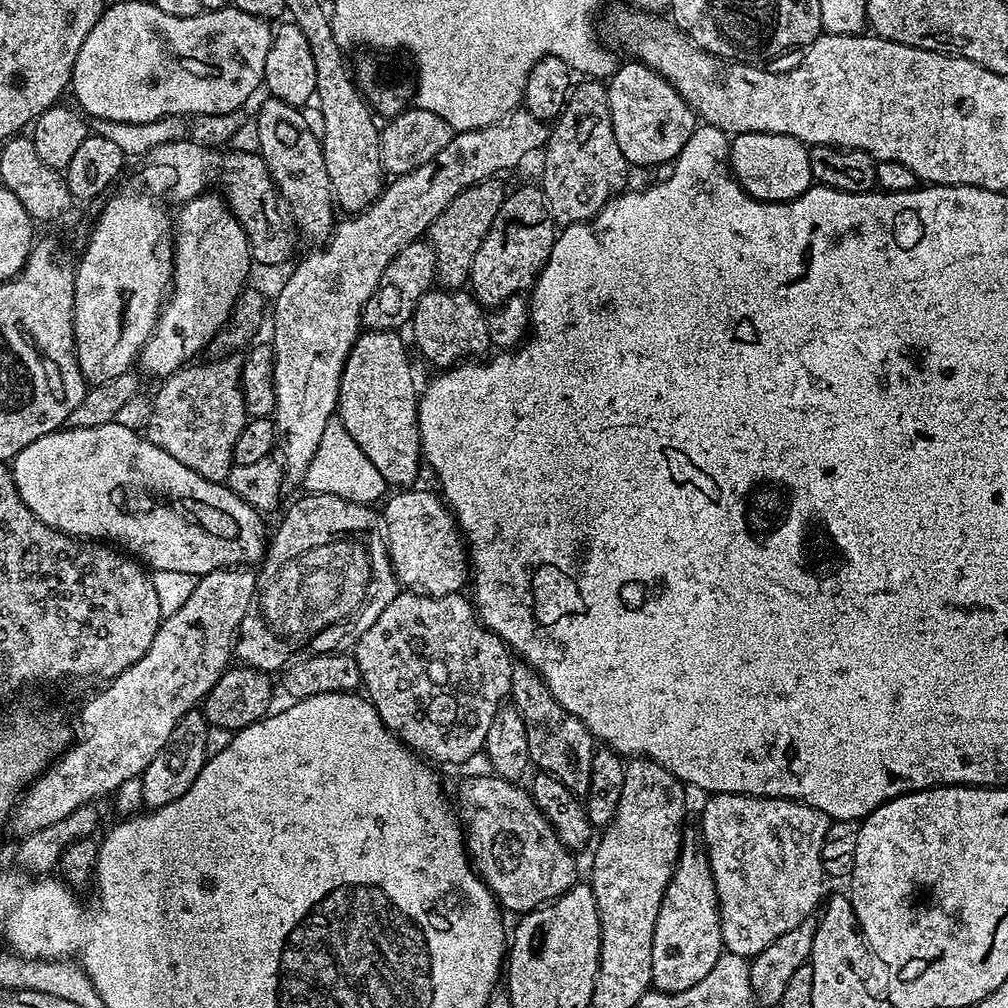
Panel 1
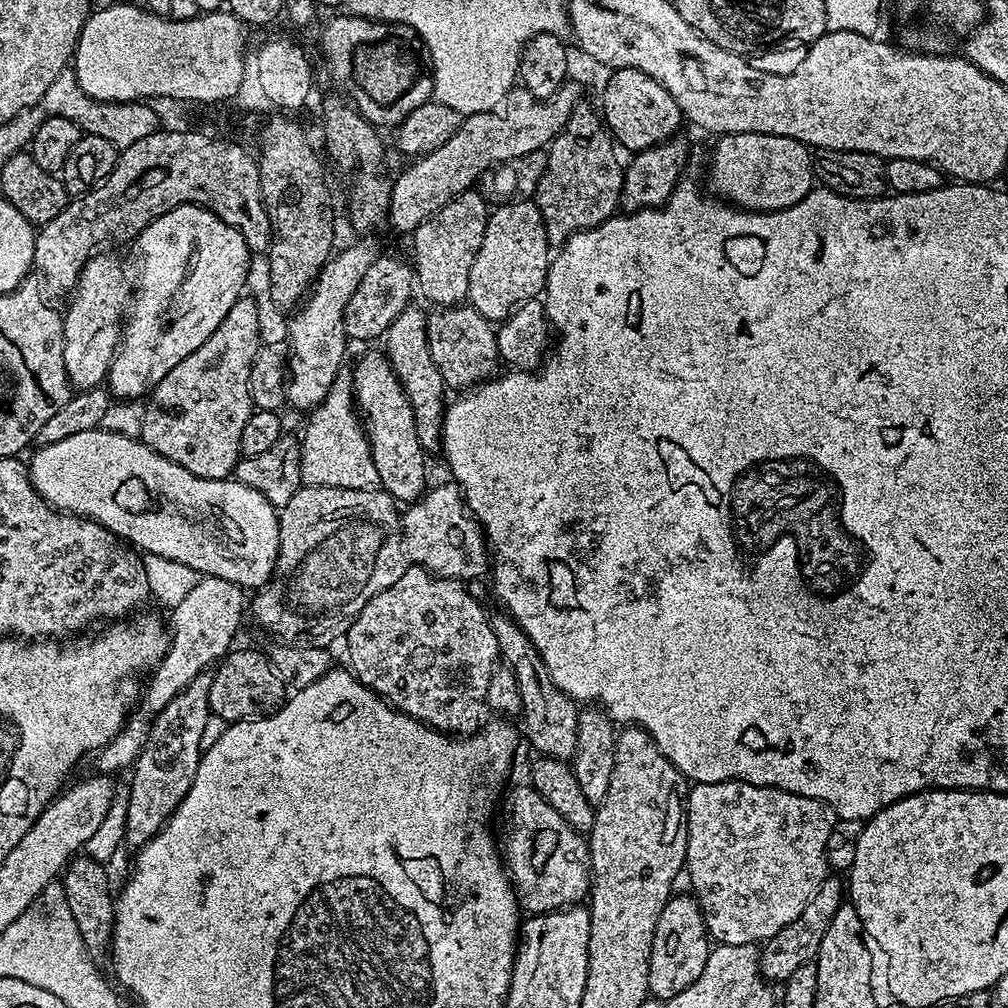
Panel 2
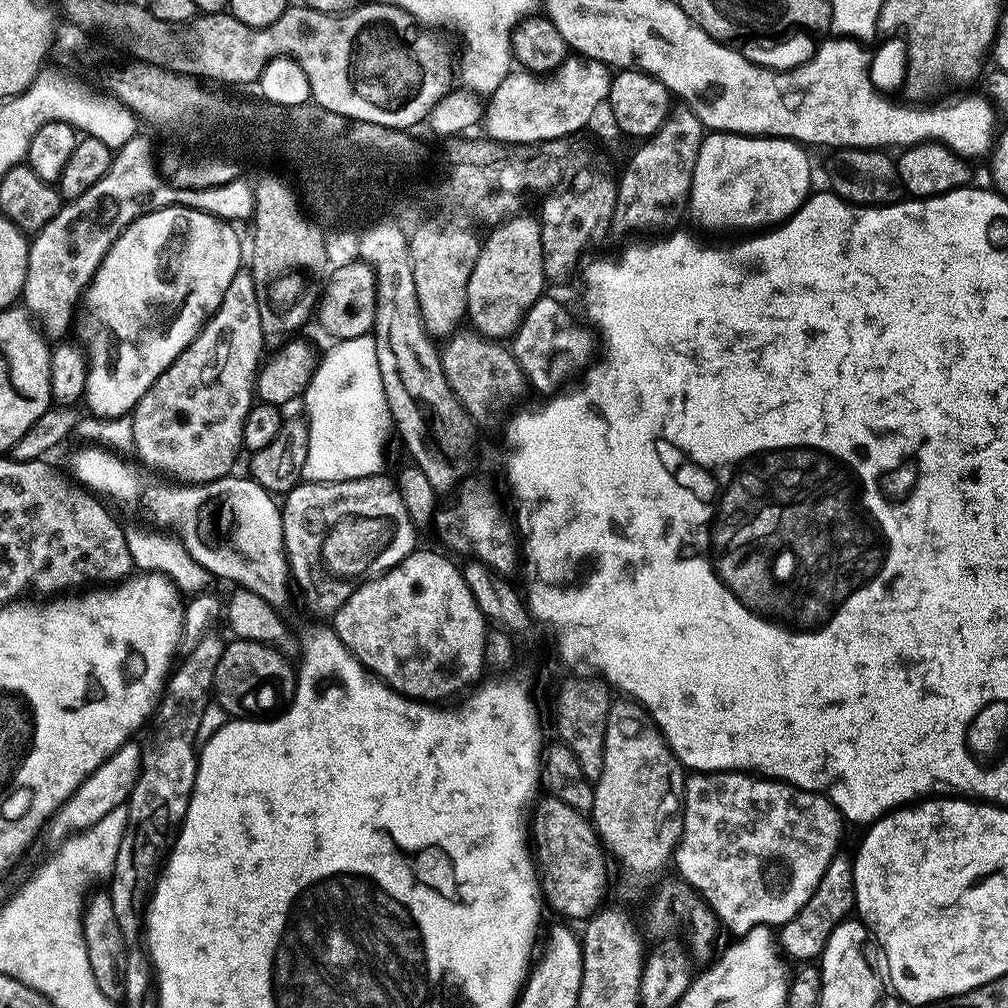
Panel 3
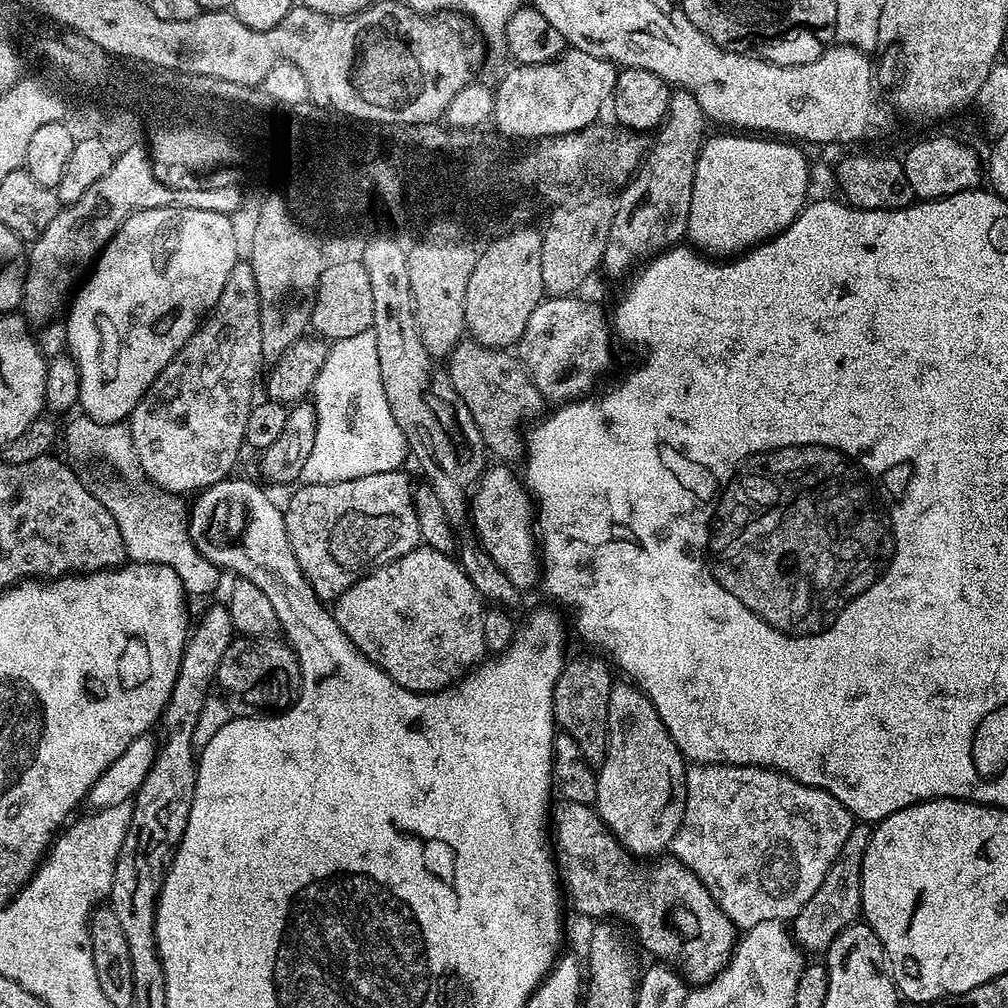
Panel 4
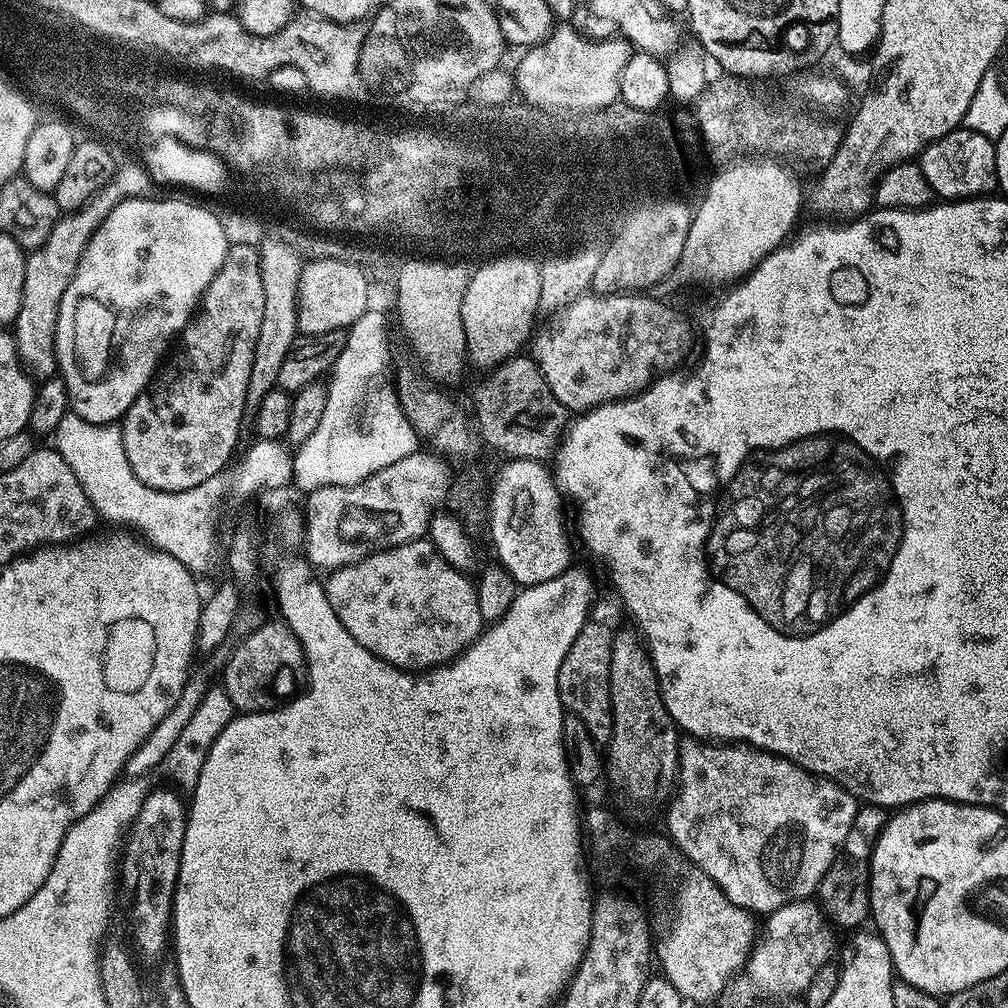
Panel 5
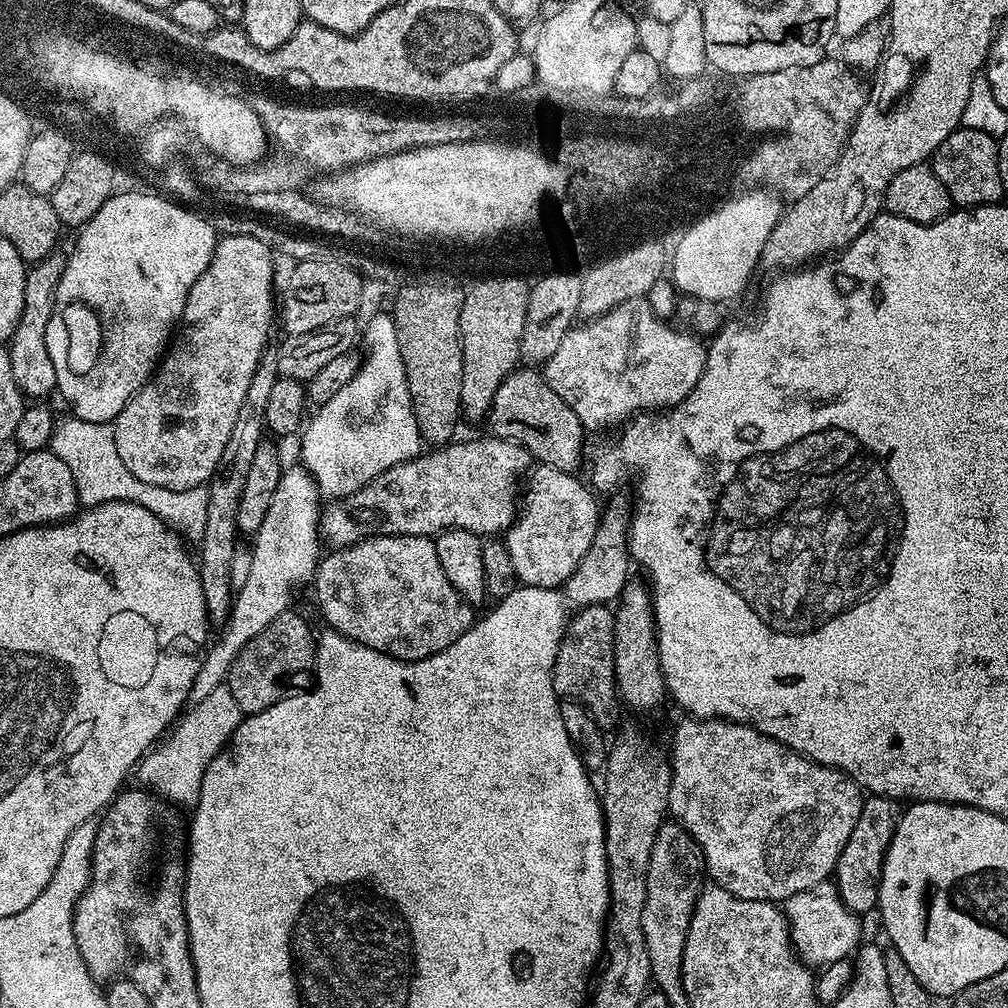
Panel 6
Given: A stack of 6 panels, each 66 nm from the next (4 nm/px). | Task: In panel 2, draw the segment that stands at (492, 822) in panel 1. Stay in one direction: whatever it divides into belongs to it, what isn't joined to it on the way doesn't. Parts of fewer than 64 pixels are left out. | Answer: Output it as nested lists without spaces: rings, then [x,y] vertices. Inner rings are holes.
[[[531,786],[516,788],[508,796],[508,801],[504,804],[504,840],[502,836],[502,863],[508,873],[509,880],[512,881],[512,891],[516,894],[519,907],[525,908],[525,913],[539,914],[541,912],[559,912],[560,909],[569,906],[576,906],[580,900],[589,895],[592,883],[592,855],[588,849],[587,839],[581,833],[575,832],[538,794],[538,790]]]

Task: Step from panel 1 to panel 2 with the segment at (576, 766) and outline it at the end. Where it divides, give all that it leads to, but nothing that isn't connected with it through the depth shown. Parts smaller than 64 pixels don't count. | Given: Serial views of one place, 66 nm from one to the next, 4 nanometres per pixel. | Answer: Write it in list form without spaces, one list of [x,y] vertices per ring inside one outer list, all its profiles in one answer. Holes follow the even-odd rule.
[[[503,610],[491,613],[494,638],[498,638],[500,660],[510,666],[514,678],[518,682],[518,694],[522,698],[520,716],[524,720],[524,732],[528,740],[541,756],[571,761],[576,755],[578,746],[578,704],[568,696],[550,678],[550,670],[546,670],[546,662],[542,662],[542,654],[530,642],[530,638],[516,621]]]

